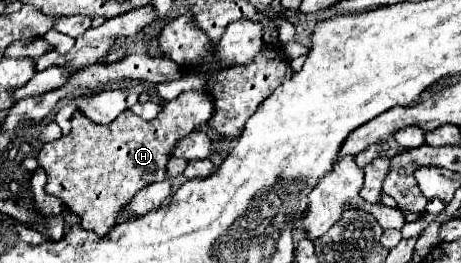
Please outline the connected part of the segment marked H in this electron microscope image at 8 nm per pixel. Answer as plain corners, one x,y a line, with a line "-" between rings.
188,90
166,102
160,116
142,120
130,110
112,124
94,124
82,112
72,116
72,132
56,142
48,142
38,152
38,162
46,170
46,194
56,196
80,218
84,230
105,236
116,225
120,210
138,190
166,178
166,162
174,144
212,118
212,100
206,92

